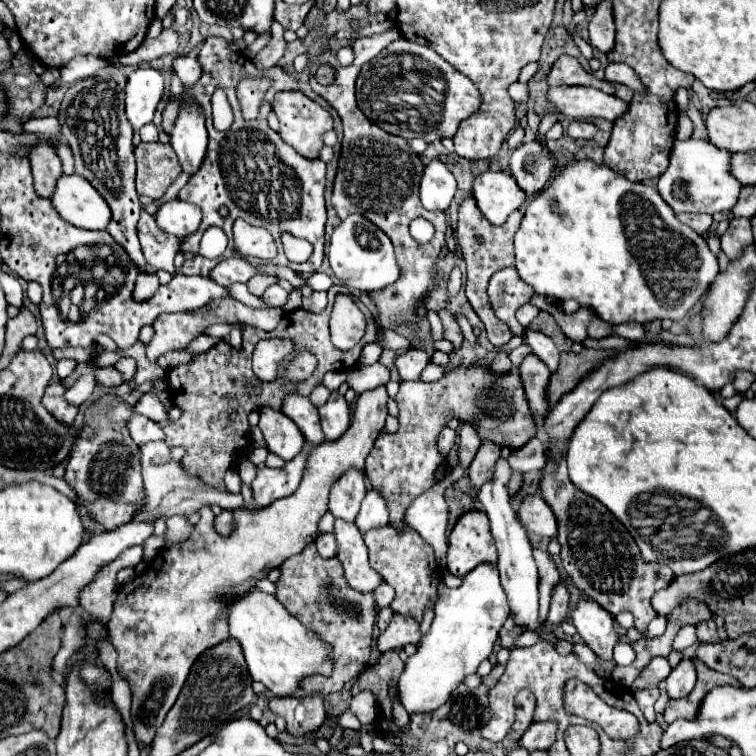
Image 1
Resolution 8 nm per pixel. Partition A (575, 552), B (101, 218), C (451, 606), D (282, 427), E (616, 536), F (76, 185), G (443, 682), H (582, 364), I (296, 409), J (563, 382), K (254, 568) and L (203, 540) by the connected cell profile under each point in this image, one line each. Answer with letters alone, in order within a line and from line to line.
A E
B F
C G
D
H J
I
K L

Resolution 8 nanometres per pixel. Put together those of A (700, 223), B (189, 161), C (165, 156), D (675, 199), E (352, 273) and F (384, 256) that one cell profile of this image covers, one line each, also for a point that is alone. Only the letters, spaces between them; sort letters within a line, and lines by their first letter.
A
B
C
D
E F

